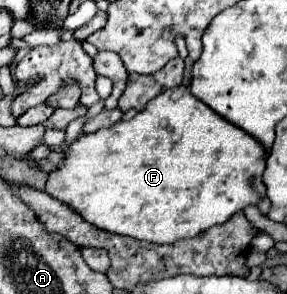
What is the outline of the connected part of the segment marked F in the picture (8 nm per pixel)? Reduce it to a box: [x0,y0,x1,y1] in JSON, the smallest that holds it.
[47,85,267,243]

